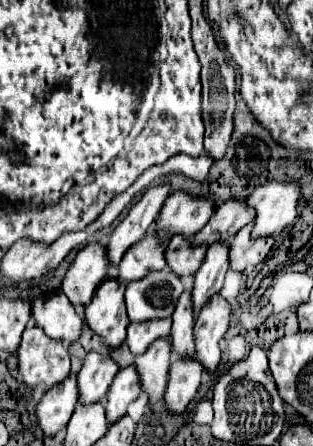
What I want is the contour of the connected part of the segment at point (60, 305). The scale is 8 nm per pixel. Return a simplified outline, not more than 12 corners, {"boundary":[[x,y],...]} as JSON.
{"boundary":[[64,294],[36,296],[32,314],[50,338],[70,346],[84,318]]}

